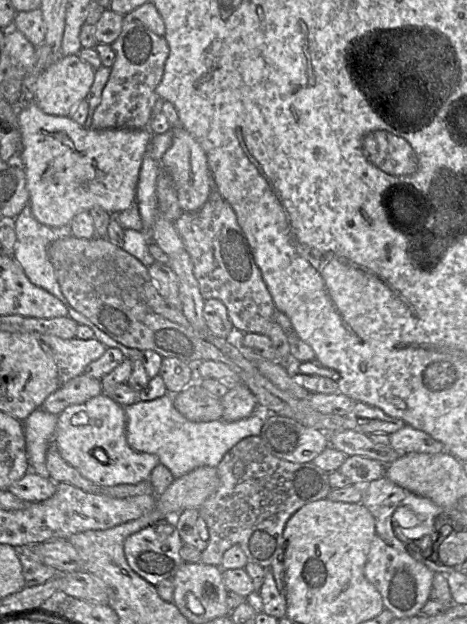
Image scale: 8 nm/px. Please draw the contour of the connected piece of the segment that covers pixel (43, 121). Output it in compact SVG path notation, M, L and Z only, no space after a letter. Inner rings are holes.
M33 101L18 108L20 152L16 159L24 169L29 205L37 221L51 227L71 223L80 212L101 208L112 215L128 209L136 199L136 185L142 160L153 133L149 129L93 129L79 125L70 116L49 115Z

